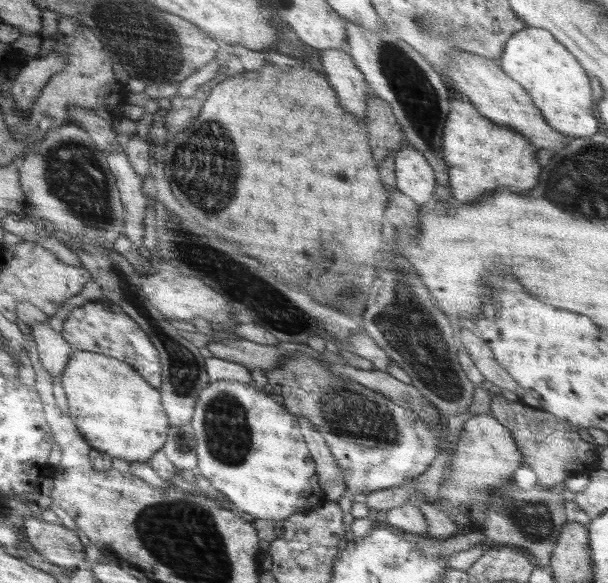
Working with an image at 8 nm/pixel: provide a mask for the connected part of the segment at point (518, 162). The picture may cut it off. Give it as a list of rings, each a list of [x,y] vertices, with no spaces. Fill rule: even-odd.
[[[452,100],[450,106],[452,110],[448,113],[443,130],[442,155],[448,165],[449,189],[458,202],[474,202],[500,188],[526,192],[536,186],[542,172],[536,162],[536,146],[520,133],[482,116],[470,102]]]

